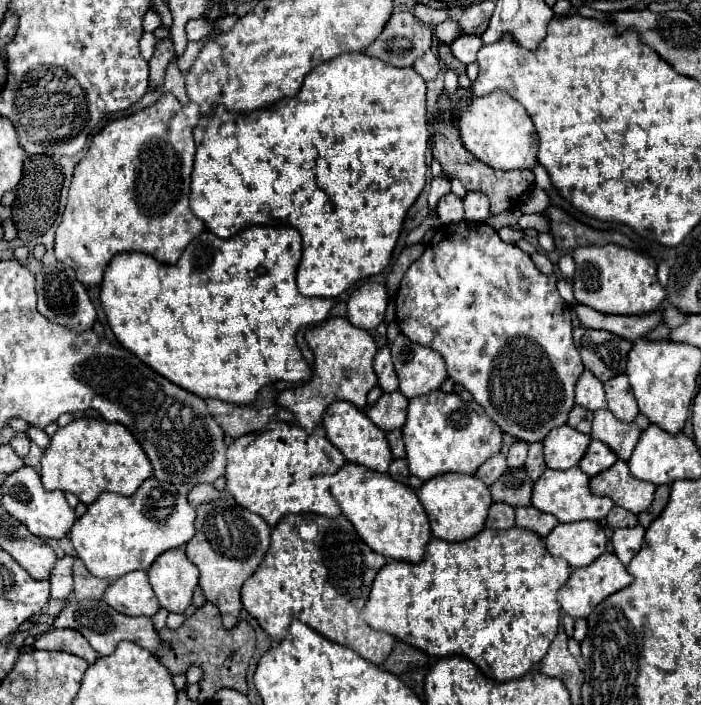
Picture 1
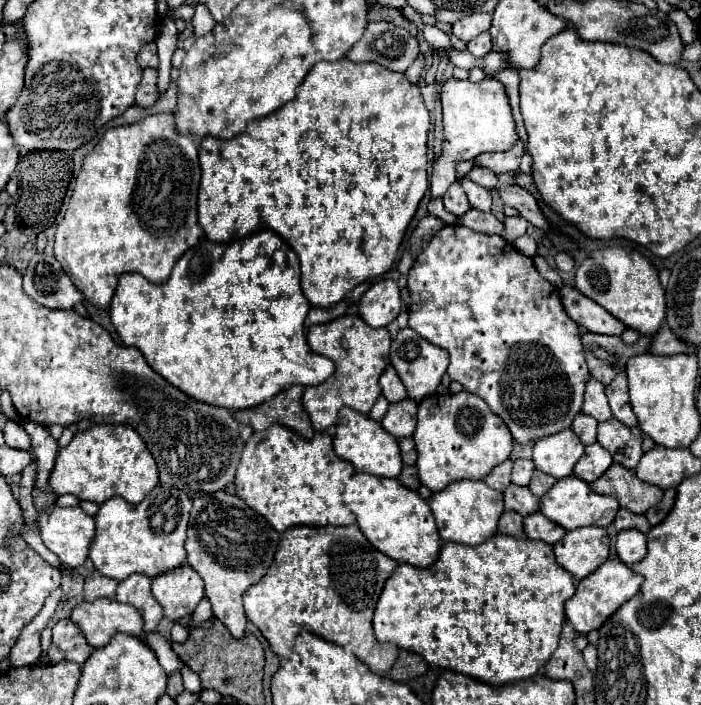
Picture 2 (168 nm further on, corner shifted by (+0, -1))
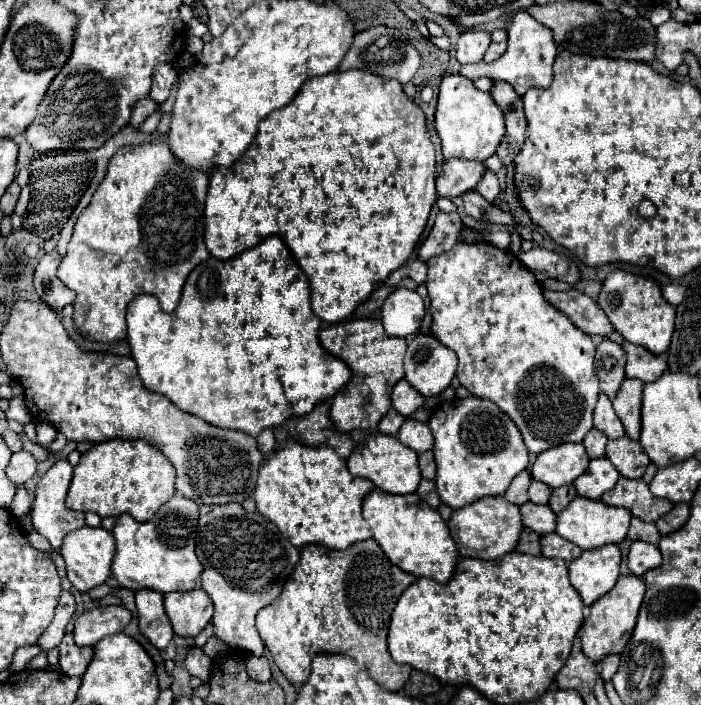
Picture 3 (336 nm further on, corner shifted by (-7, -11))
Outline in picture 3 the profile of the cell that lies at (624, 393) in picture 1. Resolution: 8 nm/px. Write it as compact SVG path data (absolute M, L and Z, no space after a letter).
M625 378L621 384L613 408L619 416L619 420L625 426L625 432L631 440L639 440L641 432L641 396L643 396L643 386L645 382L635 380L635 378Z

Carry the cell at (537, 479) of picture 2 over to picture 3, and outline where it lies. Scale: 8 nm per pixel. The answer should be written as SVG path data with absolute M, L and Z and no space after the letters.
M567 484L567 486L563 486L563 488L555 488L555 490L553 490L553 496L551 496L551 500L549 500L549 506L553 508L555 514L559 514L561 510L565 510L565 508L569 506L569 502L571 502L575 496L577 496L577 490L575 490L573 484Z

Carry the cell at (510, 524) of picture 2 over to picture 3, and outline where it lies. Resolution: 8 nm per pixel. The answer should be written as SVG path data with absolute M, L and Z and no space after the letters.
M523 528L523 536L521 536L519 544L517 544L517 550L523 552L523 554L539 556L539 554L541 554L541 544L539 544L539 540L541 540L541 534L537 534L537 532L529 530L529 528Z

